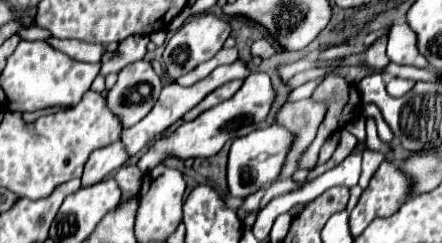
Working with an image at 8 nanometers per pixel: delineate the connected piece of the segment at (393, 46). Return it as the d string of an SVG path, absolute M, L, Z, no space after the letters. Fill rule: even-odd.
M394 23L388 35L388 59L398 65L414 65L414 67L426 67L426 57L418 51L416 45L416 33L406 23Z

